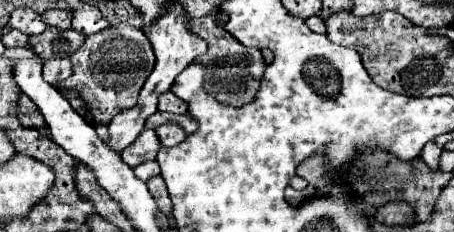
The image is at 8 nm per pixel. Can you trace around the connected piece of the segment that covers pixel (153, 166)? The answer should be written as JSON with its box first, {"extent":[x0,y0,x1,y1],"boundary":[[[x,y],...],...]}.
{"extent":[134,161,160,181],"boundary":[[[146,161],[146,163],[142,163],[140,167],[136,167],[136,169],[134,169],[134,173],[136,173],[136,177],[138,177],[138,179],[148,181],[150,177],[160,175],[160,167],[158,167],[158,163],[156,163],[156,161]]]}

